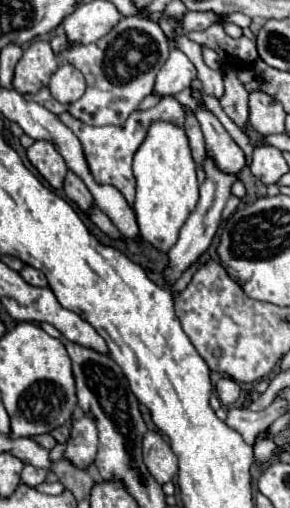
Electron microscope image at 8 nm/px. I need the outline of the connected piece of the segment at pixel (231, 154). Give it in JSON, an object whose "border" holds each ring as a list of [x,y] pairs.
{"border":[[[197,108],[195,118],[201,124],[201,130],[203,130],[203,136],[205,136],[207,156],[213,160],[215,168],[223,174],[235,174],[237,176],[245,168],[243,150],[229,136],[229,132],[215,118],[215,114],[205,112],[203,108]]]}

